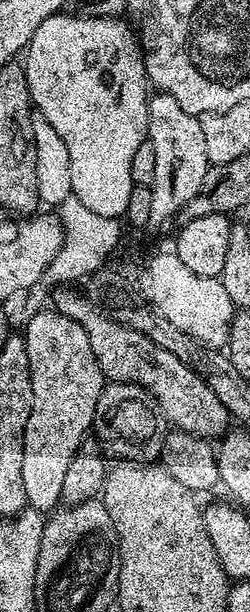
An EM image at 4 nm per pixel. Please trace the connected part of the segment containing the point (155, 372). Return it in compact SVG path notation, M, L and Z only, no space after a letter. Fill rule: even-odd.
M74 286L55 287L53 311L84 326L84 334L88 334L88 343L92 346L92 354L96 354L96 362L107 381L145 388L165 423L179 432L203 438L218 438L231 427L232 417L220 398L216 398L206 381L188 370L188 366L184 366L184 362L180 362L176 354L168 354L168 350L144 338L144 334L118 324L89 295L81 296L76 289Z

